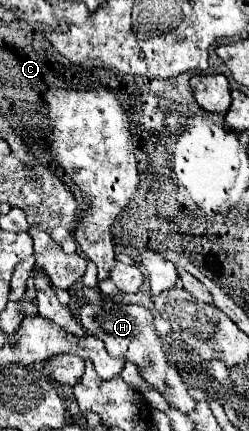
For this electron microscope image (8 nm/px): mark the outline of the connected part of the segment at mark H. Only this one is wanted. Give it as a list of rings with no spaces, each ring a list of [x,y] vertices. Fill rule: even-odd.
[[[113,302],[85,304],[81,308],[81,324],[85,326],[85,330],[91,336],[97,336],[105,342],[105,348],[107,348],[109,356],[125,358],[125,360],[131,360],[133,364],[137,364],[141,378],[149,386],[157,388],[171,408],[175,408],[183,414],[191,414],[195,410],[197,402],[189,396],[187,386],[185,386],[179,370],[167,360],[161,338],[159,338],[159,332],[153,326],[153,314],[147,308],[135,306],[135,304],[117,306]]]

